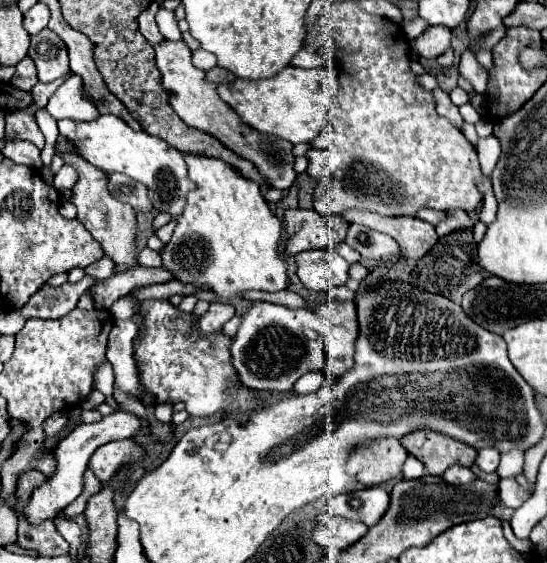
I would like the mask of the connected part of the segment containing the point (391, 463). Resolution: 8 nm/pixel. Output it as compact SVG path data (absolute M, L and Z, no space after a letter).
M379 439L363 449L357 449L347 461L347 473L365 487L383 485L403 475L403 463L409 457L407 449L397 439Z

